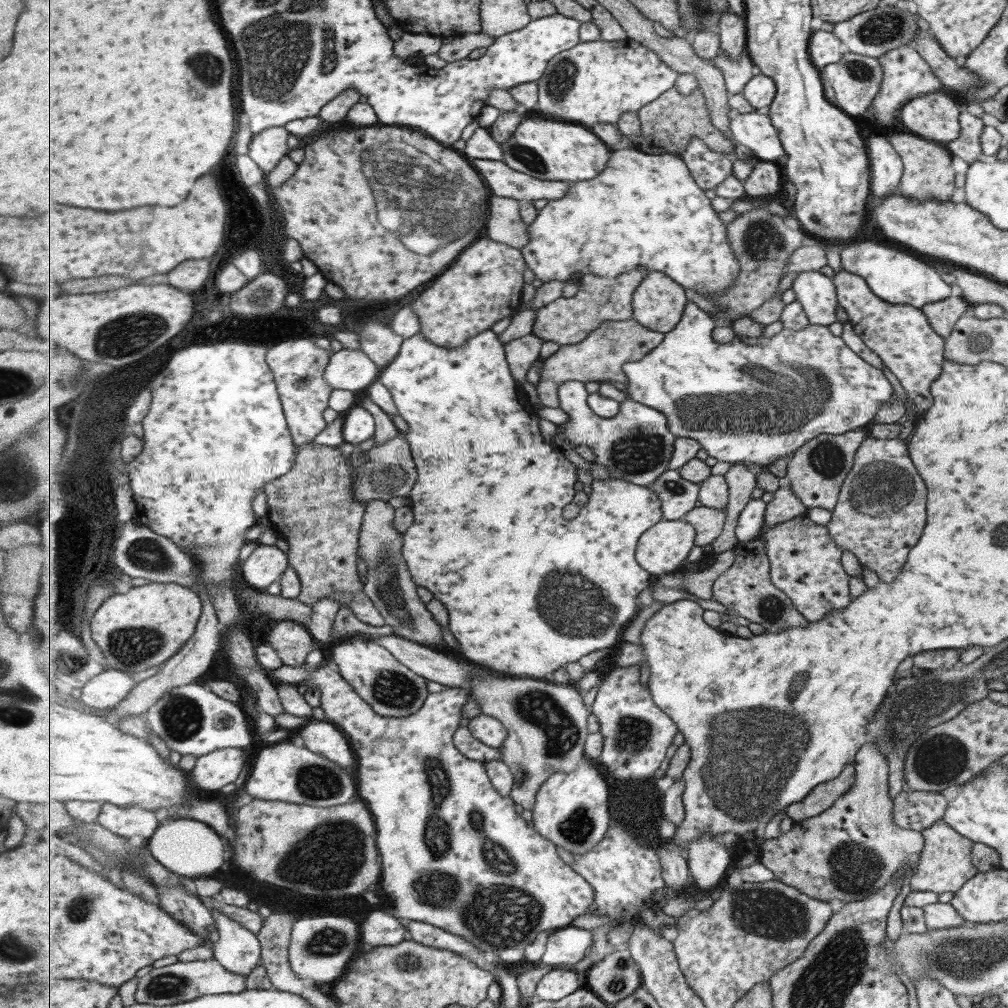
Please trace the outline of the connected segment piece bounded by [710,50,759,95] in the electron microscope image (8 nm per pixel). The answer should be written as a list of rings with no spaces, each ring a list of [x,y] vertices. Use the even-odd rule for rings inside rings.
[[[722,50],[710,63],[723,72],[730,95],[742,93],[747,83],[759,73],[749,53],[741,58],[730,58]]]

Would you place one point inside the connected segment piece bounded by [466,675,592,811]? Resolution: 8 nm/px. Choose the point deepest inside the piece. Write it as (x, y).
(547, 723)

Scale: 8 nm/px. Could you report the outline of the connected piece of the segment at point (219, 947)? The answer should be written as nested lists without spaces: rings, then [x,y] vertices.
[[[211,907],[217,926],[219,927],[219,940],[210,944],[214,950],[215,960],[231,973],[249,976],[261,964],[262,944],[258,934],[245,928],[240,922],[229,918],[226,914]]]

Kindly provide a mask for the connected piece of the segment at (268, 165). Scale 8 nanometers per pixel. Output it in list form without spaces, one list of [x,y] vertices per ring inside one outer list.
[[[286,126],[271,127],[252,136],[247,154],[269,174],[291,152],[289,138],[291,134]]]

